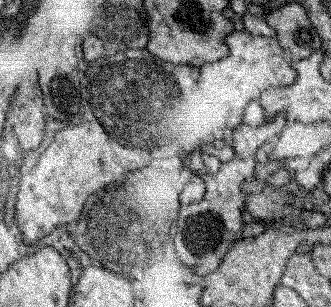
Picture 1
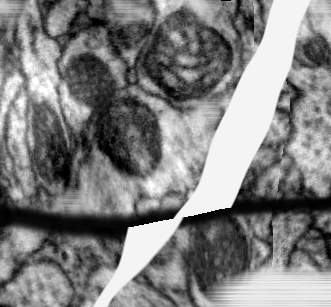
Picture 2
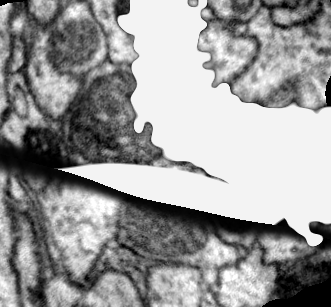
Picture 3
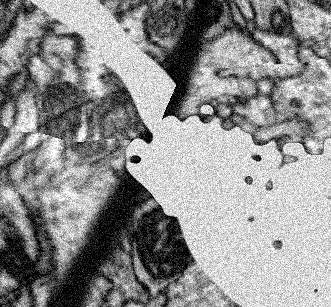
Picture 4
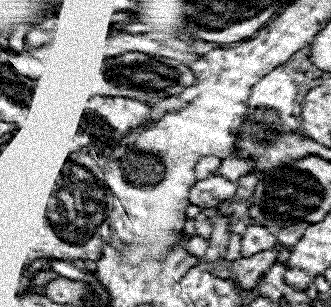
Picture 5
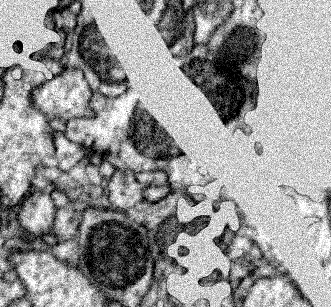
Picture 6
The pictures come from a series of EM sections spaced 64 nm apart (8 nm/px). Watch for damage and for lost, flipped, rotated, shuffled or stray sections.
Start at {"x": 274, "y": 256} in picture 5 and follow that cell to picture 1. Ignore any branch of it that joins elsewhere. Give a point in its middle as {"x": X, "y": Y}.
{"x": 281, "y": 179}

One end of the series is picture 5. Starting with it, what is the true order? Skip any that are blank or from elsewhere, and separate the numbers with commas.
5, 2, 6, 4, 3, 1

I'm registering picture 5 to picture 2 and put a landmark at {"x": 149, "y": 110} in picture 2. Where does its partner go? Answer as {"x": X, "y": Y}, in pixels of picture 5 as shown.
{"x": 123, "y": 187}

